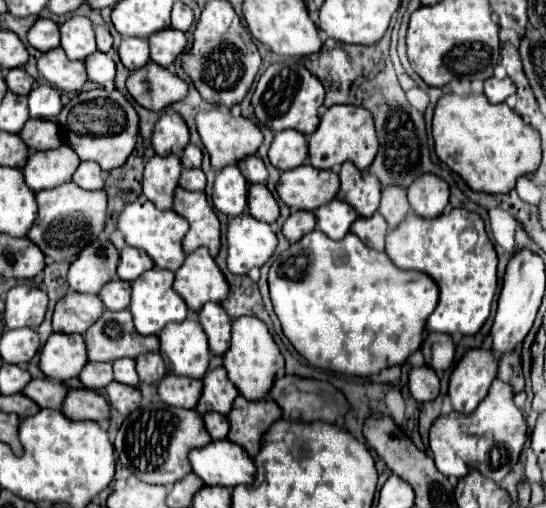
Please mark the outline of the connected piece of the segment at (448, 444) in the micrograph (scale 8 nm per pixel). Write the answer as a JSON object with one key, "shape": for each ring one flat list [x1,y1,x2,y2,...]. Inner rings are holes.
{"shape":[[494,379,488,395,474,409,474,413,464,415,452,411,434,419,430,427,430,451,438,471,446,477,464,477,474,465,484,477,492,477,500,483,518,463,526,439,528,427,524,413,514,405,514,387,500,379]]}

